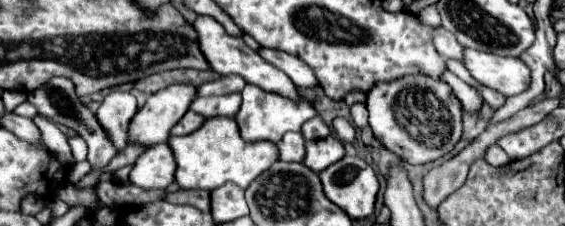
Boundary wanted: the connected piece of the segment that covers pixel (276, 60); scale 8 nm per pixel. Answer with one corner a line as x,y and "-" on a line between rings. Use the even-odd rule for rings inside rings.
260,48
258,54
274,64
276,68
280,68
282,72
288,74
288,78
298,86
298,88
310,88
310,86
316,86
318,80
314,78
314,72
310,70
310,66
306,66
306,62
302,62
300,58
288,54
288,52
282,52
282,50
272,50
272,48

